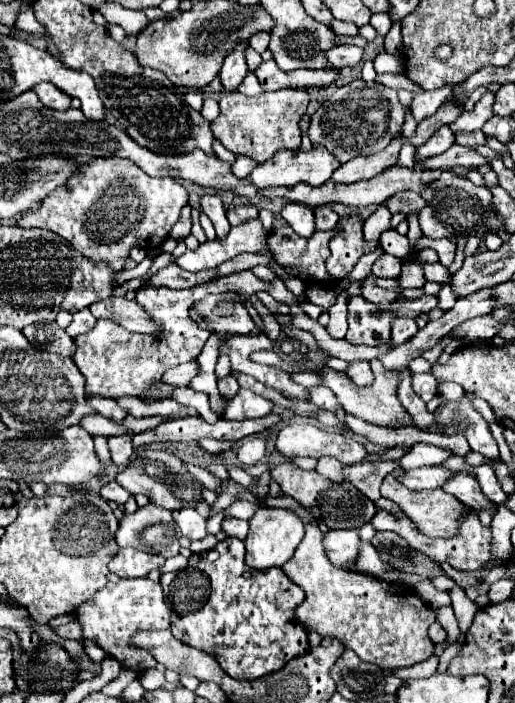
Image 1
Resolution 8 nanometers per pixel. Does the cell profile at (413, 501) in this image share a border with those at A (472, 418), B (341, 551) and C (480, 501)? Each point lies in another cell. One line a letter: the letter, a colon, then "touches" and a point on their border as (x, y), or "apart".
A: apart
B: apart
C: touches (457, 498)

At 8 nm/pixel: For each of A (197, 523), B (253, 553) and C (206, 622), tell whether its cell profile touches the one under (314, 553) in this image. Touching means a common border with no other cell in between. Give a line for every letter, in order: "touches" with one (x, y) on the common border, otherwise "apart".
A: apart
B: touches (296, 548)
C: touches (300, 602)

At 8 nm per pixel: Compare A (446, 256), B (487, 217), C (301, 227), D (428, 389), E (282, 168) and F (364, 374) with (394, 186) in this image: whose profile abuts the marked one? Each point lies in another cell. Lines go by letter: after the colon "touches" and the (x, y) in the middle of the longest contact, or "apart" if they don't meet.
A: apart
B: touches (431, 183)
C: touches (300, 203)
D: apart
E: touches (295, 185)
F: apart

